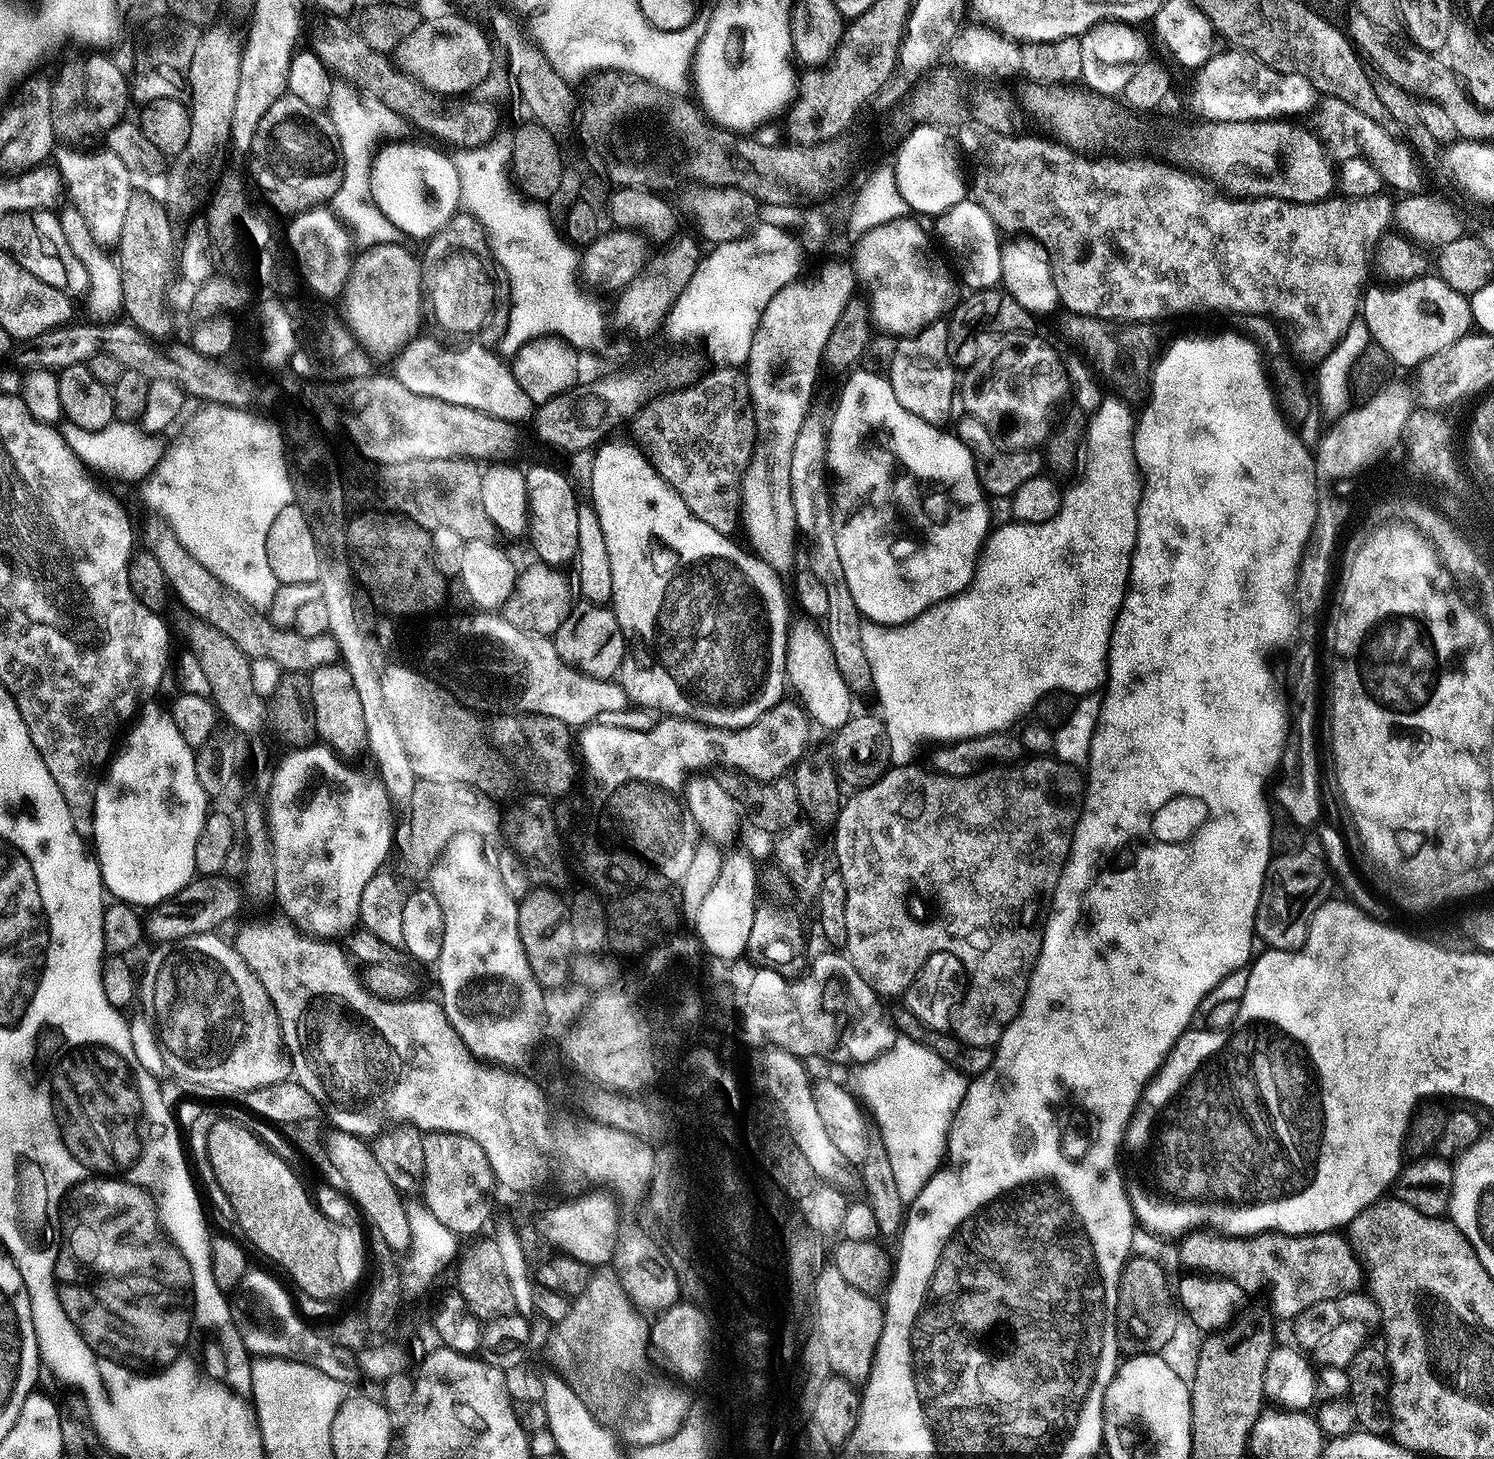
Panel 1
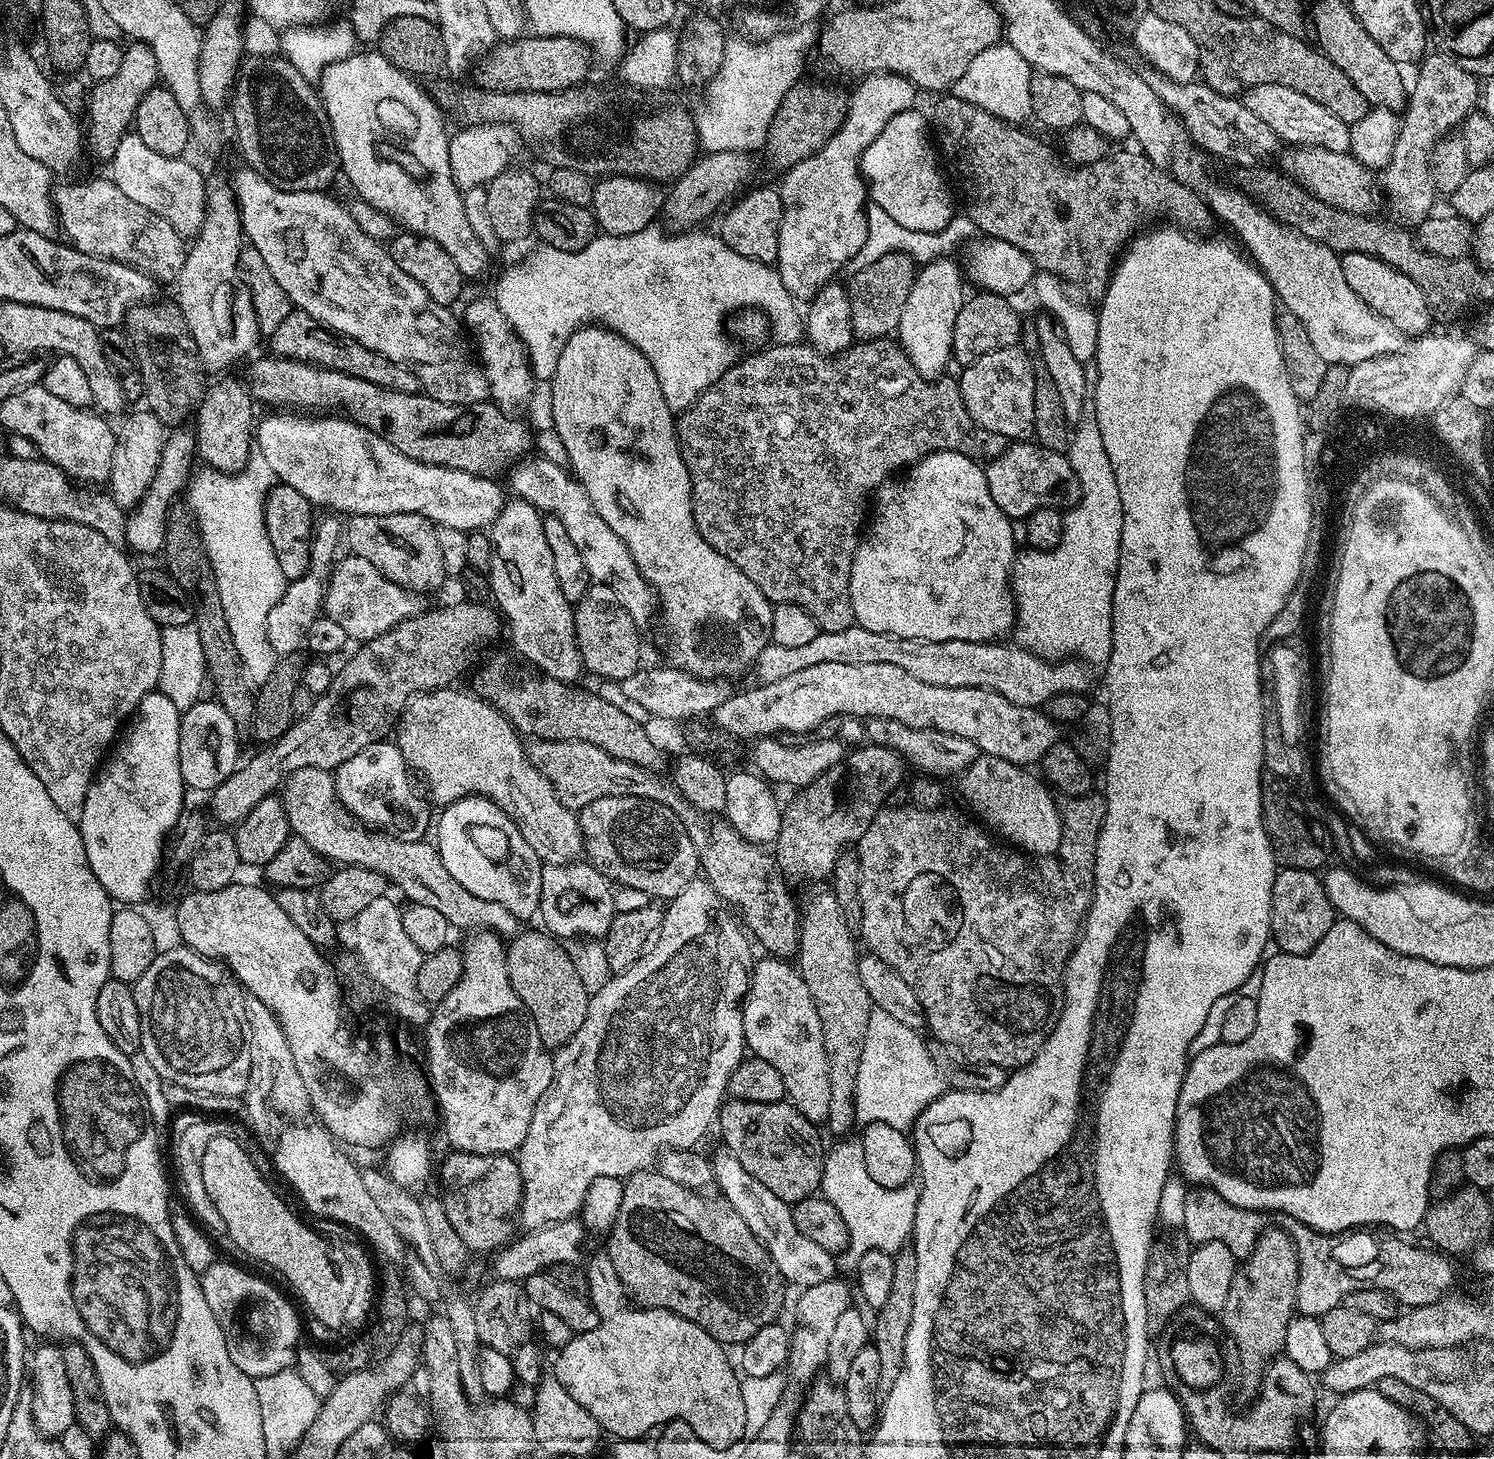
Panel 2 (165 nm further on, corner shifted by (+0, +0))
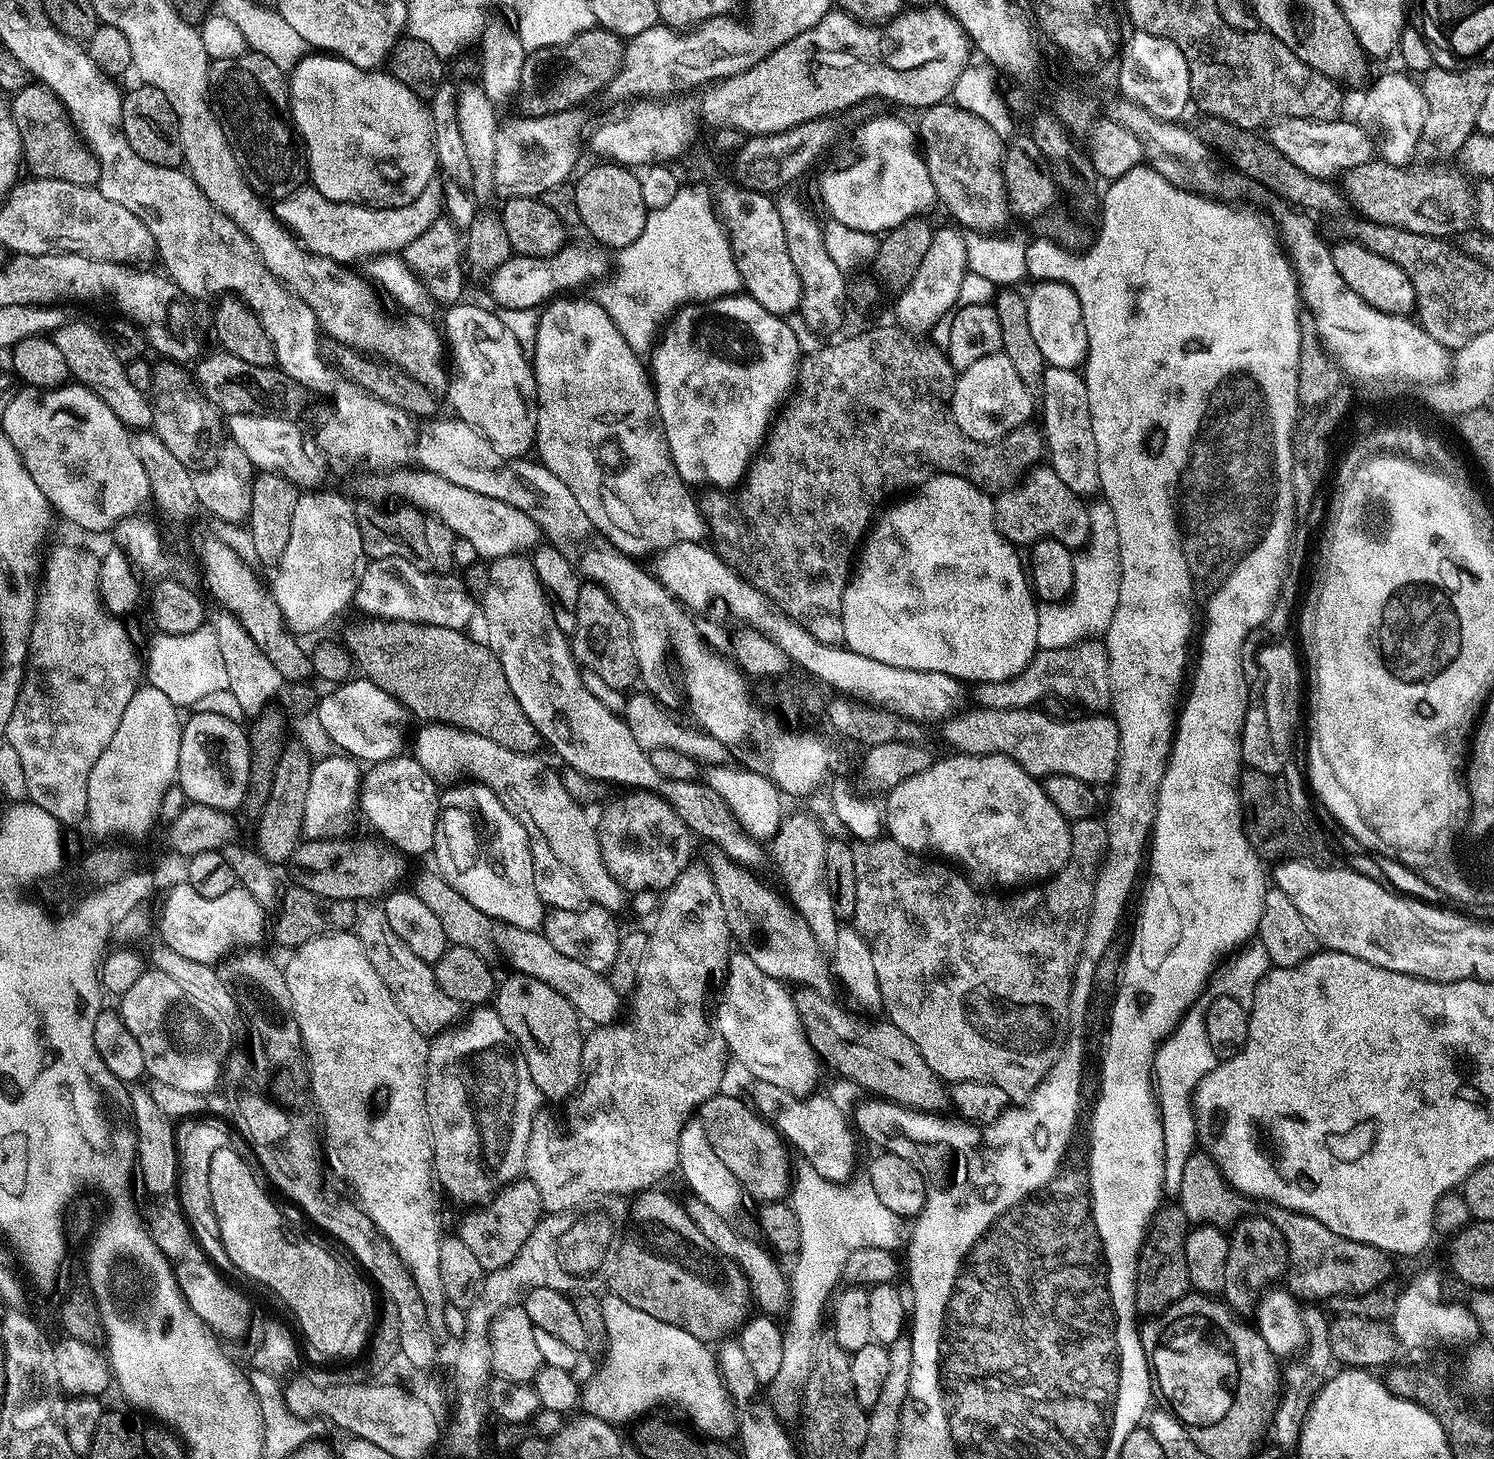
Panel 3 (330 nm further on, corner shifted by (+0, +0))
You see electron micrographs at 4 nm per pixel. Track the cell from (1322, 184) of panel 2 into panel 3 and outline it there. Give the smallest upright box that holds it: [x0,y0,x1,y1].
[1350,158,1476,238]

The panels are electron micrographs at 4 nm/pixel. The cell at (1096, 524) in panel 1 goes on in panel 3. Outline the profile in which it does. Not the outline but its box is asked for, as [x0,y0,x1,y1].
[1054,506,1120,648]

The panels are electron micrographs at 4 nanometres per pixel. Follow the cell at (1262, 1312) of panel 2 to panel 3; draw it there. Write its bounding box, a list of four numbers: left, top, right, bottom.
[1223,1215,1289,1314]

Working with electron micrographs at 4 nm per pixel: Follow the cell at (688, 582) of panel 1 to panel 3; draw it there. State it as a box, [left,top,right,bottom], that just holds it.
[530,298,706,553]

